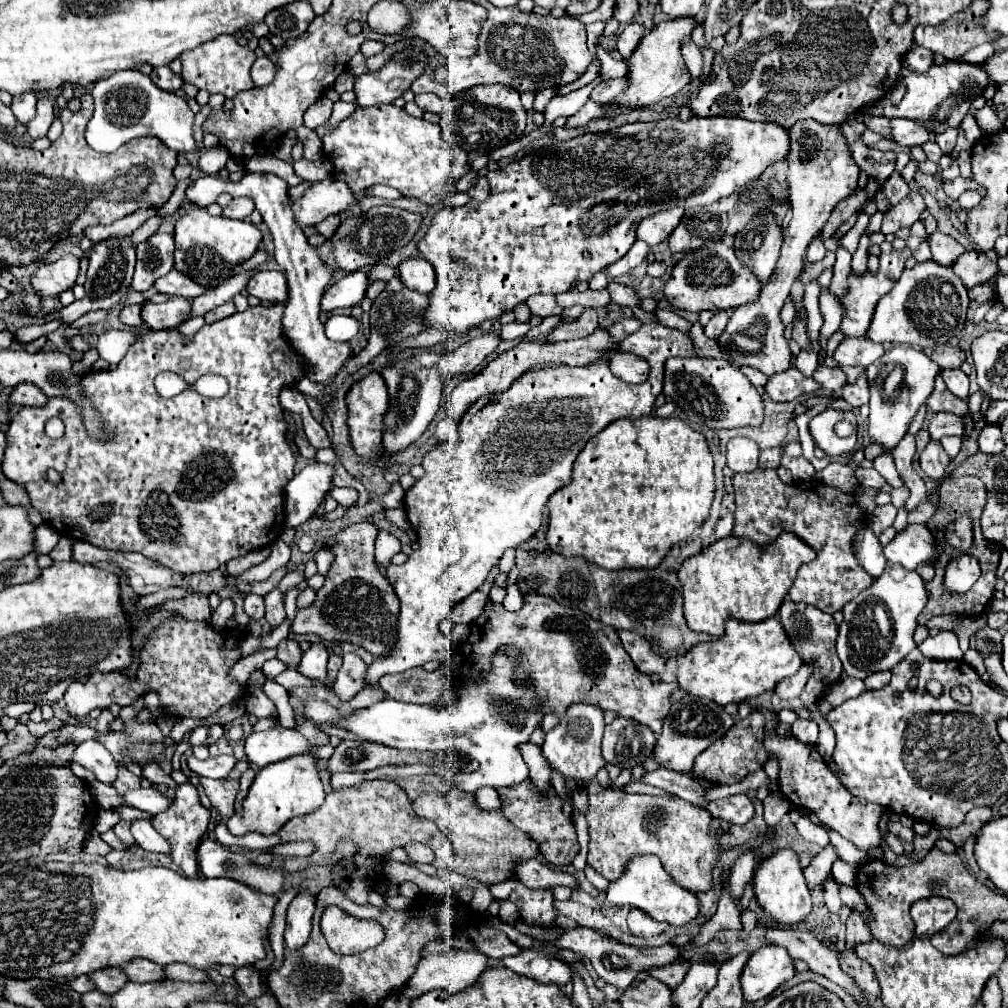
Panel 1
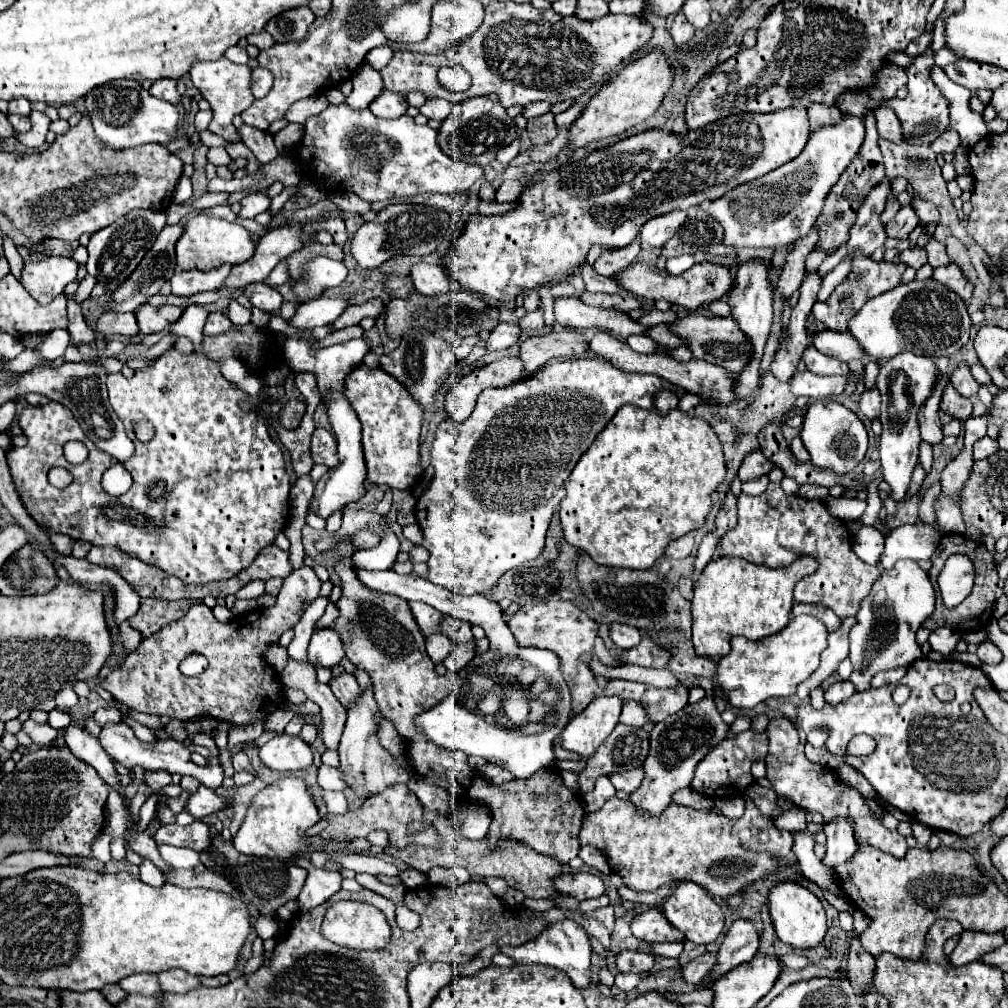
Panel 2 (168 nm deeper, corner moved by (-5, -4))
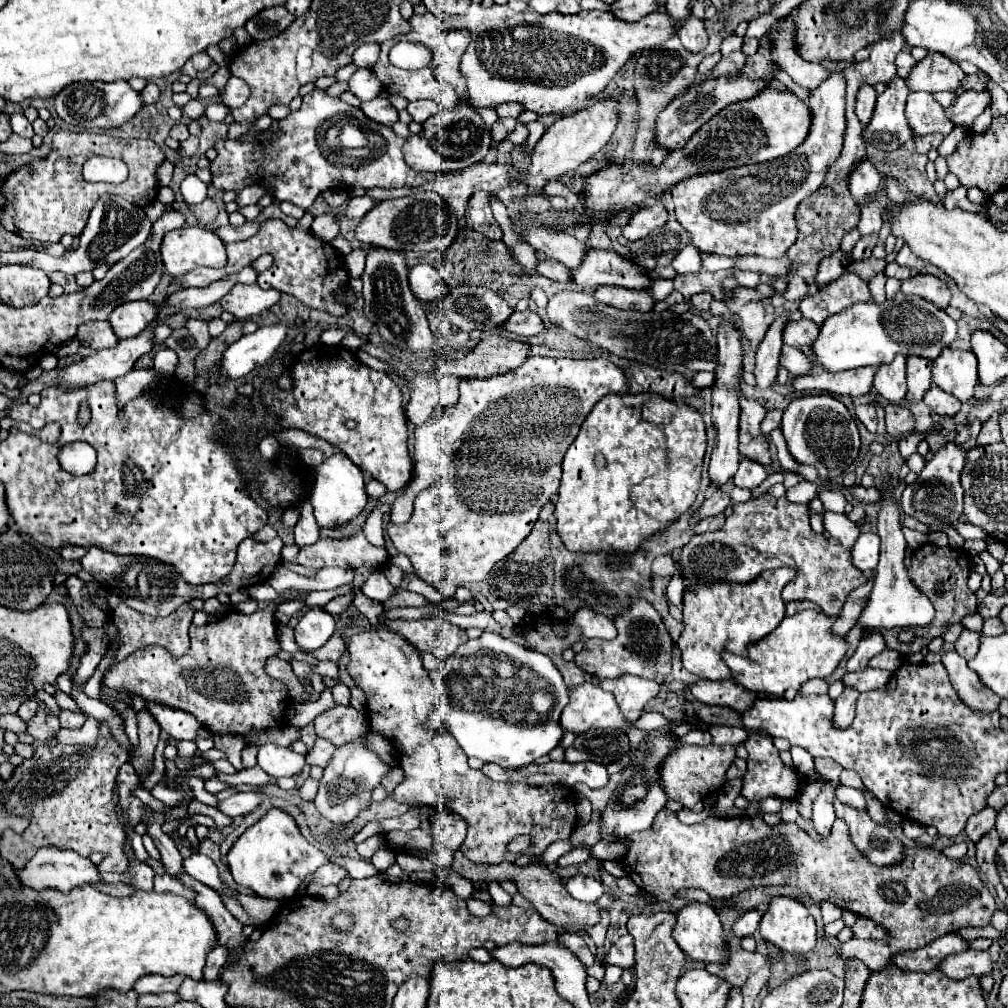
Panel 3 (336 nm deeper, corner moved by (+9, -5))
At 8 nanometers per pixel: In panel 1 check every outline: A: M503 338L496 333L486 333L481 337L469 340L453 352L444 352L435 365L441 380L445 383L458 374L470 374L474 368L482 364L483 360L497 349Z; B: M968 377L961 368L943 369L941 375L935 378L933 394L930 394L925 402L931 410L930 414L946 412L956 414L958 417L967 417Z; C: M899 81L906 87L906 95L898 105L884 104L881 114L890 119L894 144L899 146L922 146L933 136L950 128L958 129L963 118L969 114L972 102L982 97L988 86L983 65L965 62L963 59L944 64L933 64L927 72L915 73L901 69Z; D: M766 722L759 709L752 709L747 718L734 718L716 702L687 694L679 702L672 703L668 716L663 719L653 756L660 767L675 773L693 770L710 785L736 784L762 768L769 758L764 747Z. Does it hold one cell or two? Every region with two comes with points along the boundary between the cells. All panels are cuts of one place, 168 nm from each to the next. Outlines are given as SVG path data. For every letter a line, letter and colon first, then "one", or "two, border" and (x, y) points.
A: one
B: two, border (941, 375), (944, 384), (955, 395), (965, 399)
C: two, border (892, 119), (894, 117), (902, 117), (917, 121), (932, 136)
D: two, border (736, 718), (727, 732), (694, 760), (692, 769)

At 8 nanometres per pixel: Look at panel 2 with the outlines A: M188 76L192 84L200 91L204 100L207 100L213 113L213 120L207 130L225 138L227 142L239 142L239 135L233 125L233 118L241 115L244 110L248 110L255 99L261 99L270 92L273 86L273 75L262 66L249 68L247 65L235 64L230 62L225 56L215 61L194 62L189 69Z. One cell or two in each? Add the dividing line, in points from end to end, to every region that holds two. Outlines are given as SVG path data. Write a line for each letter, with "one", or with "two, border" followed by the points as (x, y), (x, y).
A: two, border (251, 69), (250, 92), (256, 98)

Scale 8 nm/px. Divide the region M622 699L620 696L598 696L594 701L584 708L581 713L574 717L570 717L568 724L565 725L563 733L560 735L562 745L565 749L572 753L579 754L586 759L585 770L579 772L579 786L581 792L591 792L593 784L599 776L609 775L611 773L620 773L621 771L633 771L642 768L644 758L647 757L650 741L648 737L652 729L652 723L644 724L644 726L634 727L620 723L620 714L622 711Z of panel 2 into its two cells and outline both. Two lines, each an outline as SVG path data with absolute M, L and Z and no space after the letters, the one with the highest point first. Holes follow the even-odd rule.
M598 696L581 713L570 717L560 735L562 745L585 759L591 757L620 723L622 711L620 696Z
M618 723L611 734L603 740L602 745L595 750L594 754L586 759L585 770L579 772L579 786L581 792L591 792L593 784L599 776L609 775L611 773L620 773L621 771L633 771L642 768L644 758L647 757L650 741L648 737L652 729L652 723L644 724L644 726L634 727L622 723Z

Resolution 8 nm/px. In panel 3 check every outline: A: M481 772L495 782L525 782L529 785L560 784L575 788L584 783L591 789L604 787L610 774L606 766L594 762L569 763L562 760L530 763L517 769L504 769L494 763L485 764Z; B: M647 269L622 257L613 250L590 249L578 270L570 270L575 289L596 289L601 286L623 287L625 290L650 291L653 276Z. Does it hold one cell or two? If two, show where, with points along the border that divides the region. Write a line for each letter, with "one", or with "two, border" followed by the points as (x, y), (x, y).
A: one
B: one

